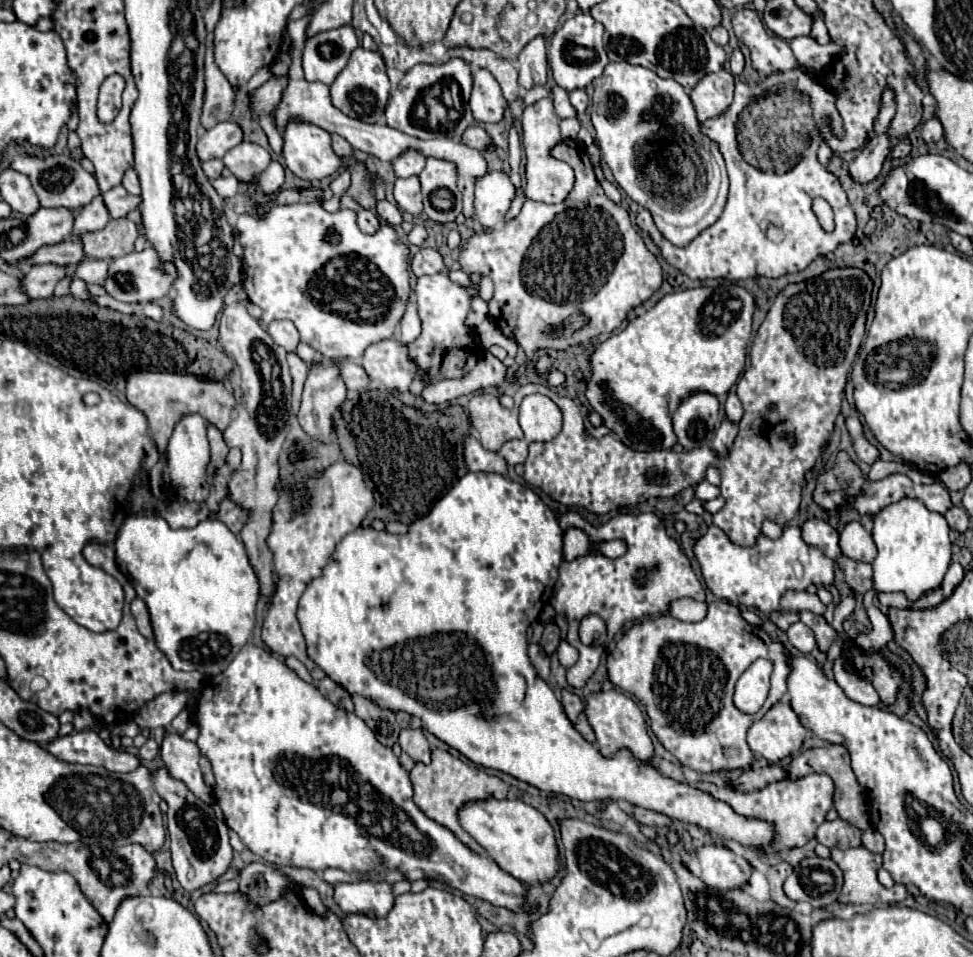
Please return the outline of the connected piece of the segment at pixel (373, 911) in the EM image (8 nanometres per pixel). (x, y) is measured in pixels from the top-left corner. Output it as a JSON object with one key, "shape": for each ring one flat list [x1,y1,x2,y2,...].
{"shape":[[371,880,335,884,333,898,339,904,339,908,347,914,363,912,375,918,385,916,395,902,395,894,389,882,371,882]]}

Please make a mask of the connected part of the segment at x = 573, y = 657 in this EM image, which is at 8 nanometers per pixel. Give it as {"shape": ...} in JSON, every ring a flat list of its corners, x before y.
{"shape":[[561,640,557,648,557,656,559,662,569,668,578,660,578,651,571,646,566,640]]}

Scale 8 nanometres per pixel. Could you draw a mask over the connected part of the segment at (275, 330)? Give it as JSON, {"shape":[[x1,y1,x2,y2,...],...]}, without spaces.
{"shape":[[275,320,275,322,269,322,265,328,267,328,269,336,281,348,285,348,287,352,293,352,297,348,299,332,297,332,297,328,295,328,295,324,291,320]]}

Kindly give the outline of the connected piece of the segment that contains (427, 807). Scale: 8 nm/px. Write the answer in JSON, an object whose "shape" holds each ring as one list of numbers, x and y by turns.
{"shape":[[433,748,431,752,431,762,429,764,423,764,423,762,417,762,413,766,413,770,409,772,411,776,411,782,413,782,413,790,415,790,415,804,435,822,443,824,445,828,449,828,461,842,465,842,473,852,477,854,485,854,485,850,459,826,459,820,457,820,457,810,467,802,467,800,483,800,483,798,505,798,507,796,507,790,509,786,499,780,497,776,489,776,485,774,483,770,477,770,477,768,471,768,467,766,465,762,461,762,459,758,451,756,447,750,439,750,439,748]]}

